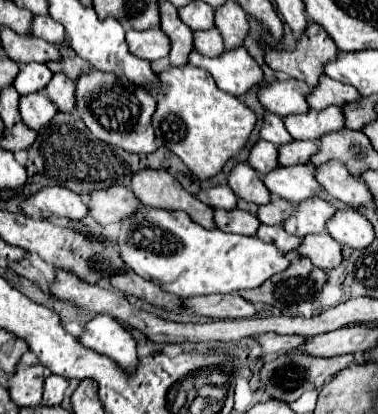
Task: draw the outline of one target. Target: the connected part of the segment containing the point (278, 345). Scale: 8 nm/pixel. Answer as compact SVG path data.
M263 333L263 335L257 335L253 337L261 349L263 349L263 355L283 355L283 353L289 353L293 349L297 349L301 345L301 341L305 337L299 337L299 335L275 335L275 333Z

